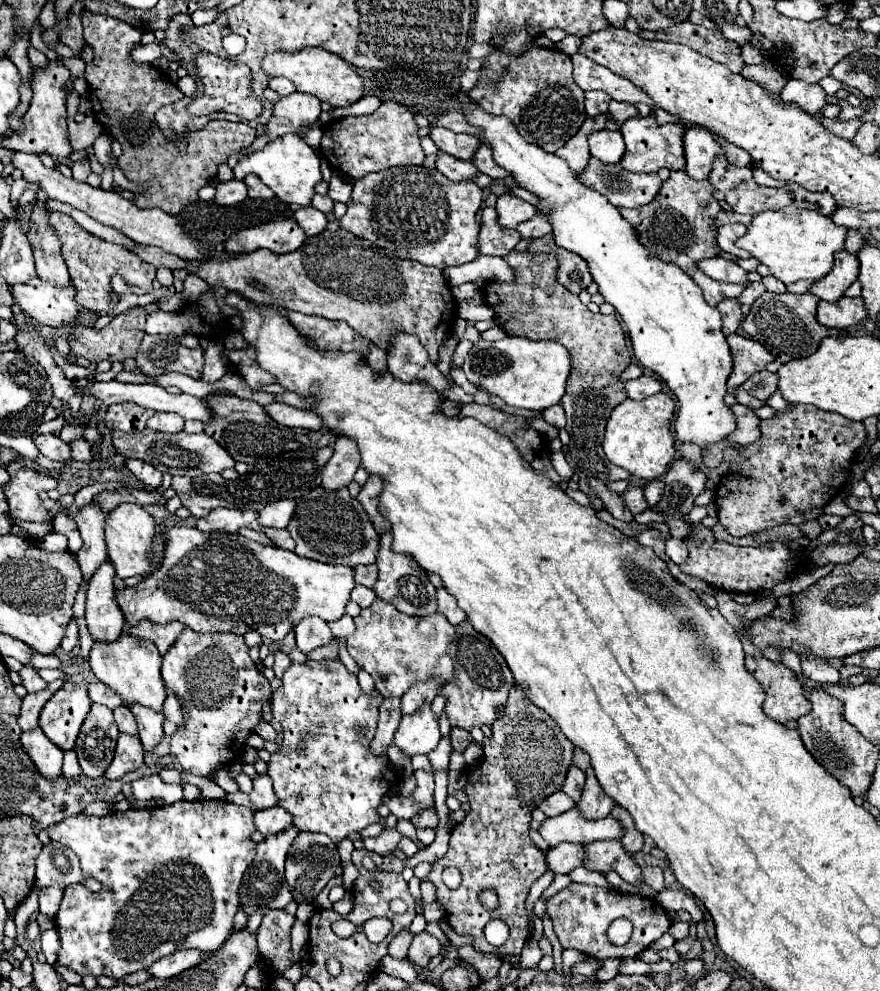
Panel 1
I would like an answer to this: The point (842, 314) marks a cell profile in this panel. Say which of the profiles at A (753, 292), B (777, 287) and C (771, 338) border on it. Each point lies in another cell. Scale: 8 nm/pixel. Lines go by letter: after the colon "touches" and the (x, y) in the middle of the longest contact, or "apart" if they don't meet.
A: apart
B: apart
C: touches (823, 324)

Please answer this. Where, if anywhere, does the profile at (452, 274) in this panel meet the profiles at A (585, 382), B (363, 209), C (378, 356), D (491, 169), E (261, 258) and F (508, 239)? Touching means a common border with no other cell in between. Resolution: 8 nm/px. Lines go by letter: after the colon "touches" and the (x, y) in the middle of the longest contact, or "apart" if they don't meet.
A: touches (504, 280)
B: touches (460, 264)
C: apart
D: apart
E: touches (445, 278)
F: touches (491, 255)

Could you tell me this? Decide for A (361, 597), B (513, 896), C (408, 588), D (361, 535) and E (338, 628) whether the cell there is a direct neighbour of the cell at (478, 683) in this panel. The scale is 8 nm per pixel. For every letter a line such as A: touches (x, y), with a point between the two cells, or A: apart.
A: touches (370, 604)
B: touches (503, 705)
C: touches (402, 612)
D: apart
E: touches (354, 628)

